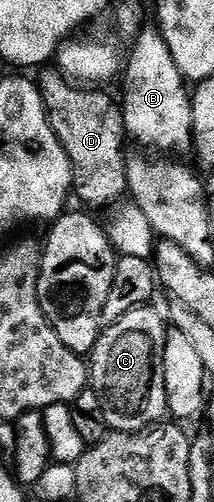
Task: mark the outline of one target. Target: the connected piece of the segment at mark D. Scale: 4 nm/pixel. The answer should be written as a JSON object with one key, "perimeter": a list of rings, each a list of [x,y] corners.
{"perimeter":[[[49,66],[40,73],[39,87],[45,103],[45,113],[55,138],[63,146],[73,167],[73,192],[90,209],[116,205],[129,187],[127,171],[127,137],[120,103],[93,86],[74,82],[56,67]]]}

